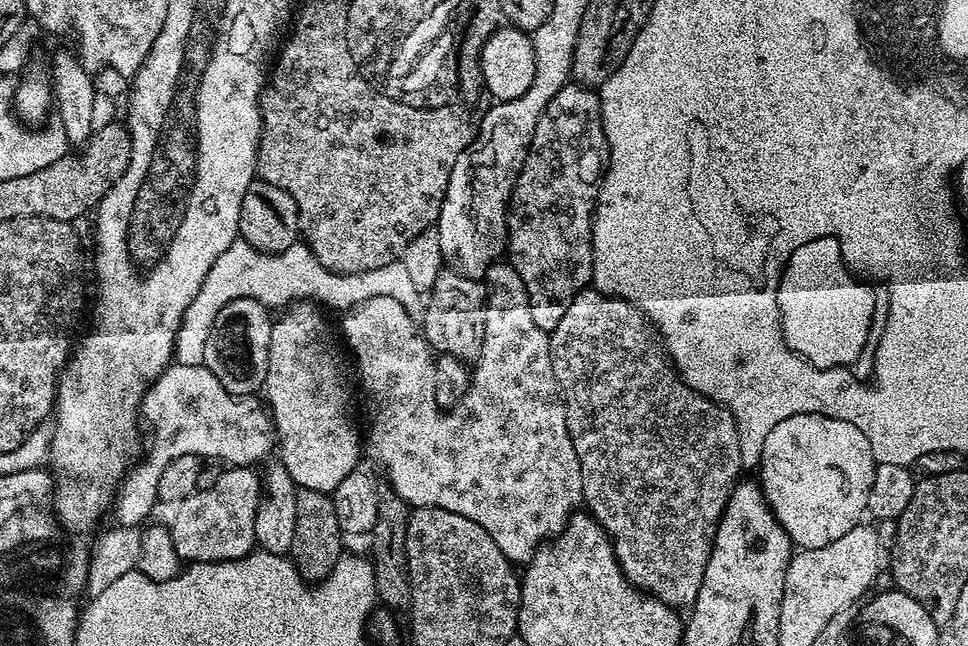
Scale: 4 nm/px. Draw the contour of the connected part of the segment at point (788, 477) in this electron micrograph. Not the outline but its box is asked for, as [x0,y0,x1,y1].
[758,414,877,549]

